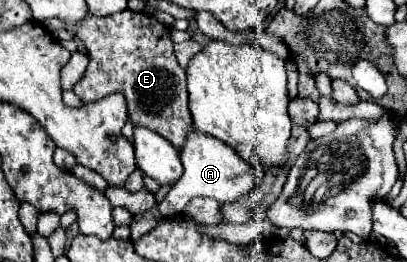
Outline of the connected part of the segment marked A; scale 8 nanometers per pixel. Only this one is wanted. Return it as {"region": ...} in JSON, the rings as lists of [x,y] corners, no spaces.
{"region":[[[192,132],[188,136],[188,142],[180,152],[180,158],[186,174],[172,186],[172,190],[160,202],[160,212],[166,218],[178,216],[184,210],[184,206],[196,196],[208,196],[218,200],[220,204],[234,204],[242,196],[248,196],[254,190],[256,182],[264,178],[258,166],[254,166],[250,160],[240,158],[236,150],[230,150],[224,142],[216,142],[216,138],[202,132]]]}

